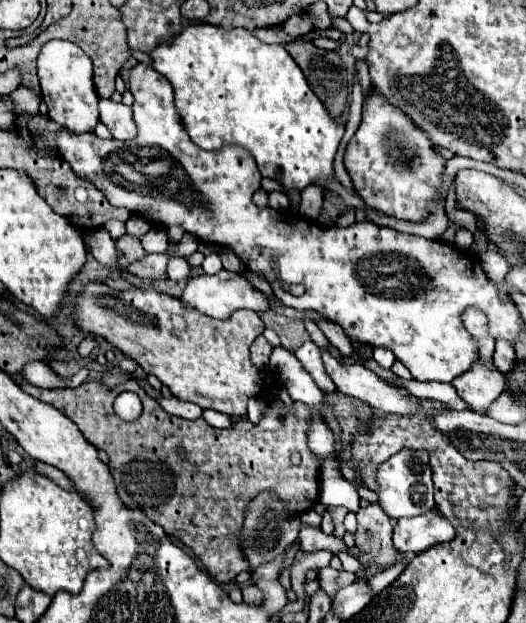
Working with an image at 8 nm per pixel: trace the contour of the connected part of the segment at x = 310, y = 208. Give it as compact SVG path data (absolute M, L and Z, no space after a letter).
M311 185L305 191L301 191L301 207L299 213L307 219L317 219L323 207L323 187Z

